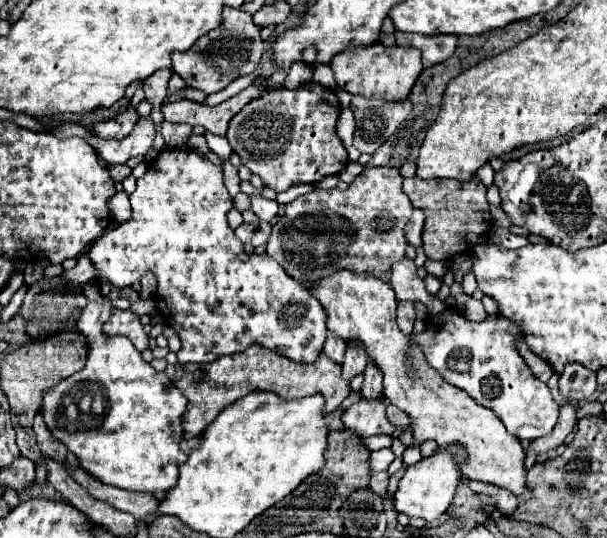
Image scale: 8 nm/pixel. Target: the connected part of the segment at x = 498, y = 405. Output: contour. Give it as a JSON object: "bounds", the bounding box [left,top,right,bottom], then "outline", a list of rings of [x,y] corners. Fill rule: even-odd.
{"bounds":[410,308,558,440],"outline":[[[446,308],[442,314],[430,316],[426,330],[410,334],[410,346],[418,346],[428,364],[438,370],[448,384],[468,392],[480,406],[494,410],[512,436],[534,440],[554,428],[558,404],[554,402],[550,388],[534,376],[520,356],[516,348],[516,342],[520,340],[524,340],[522,326],[514,320],[506,320],[506,316],[500,314],[488,314],[486,320],[472,322],[456,308]]]}

